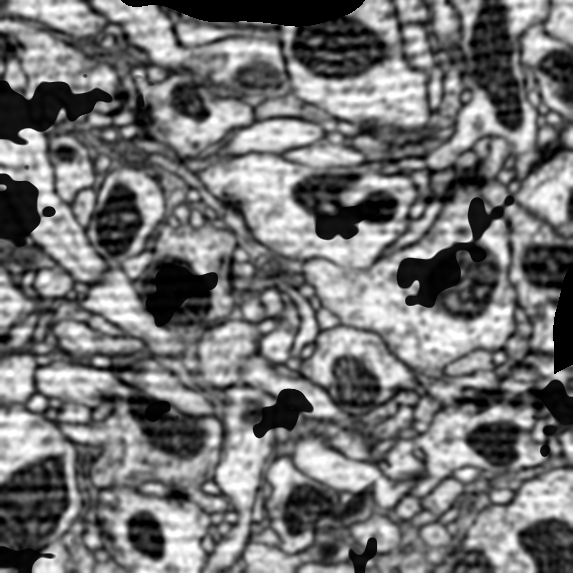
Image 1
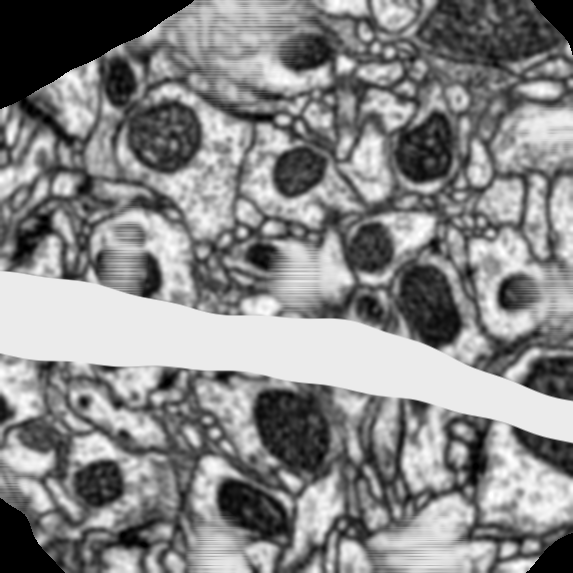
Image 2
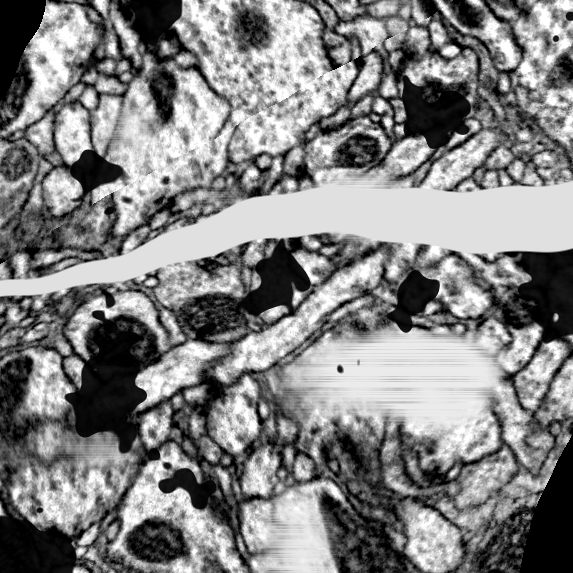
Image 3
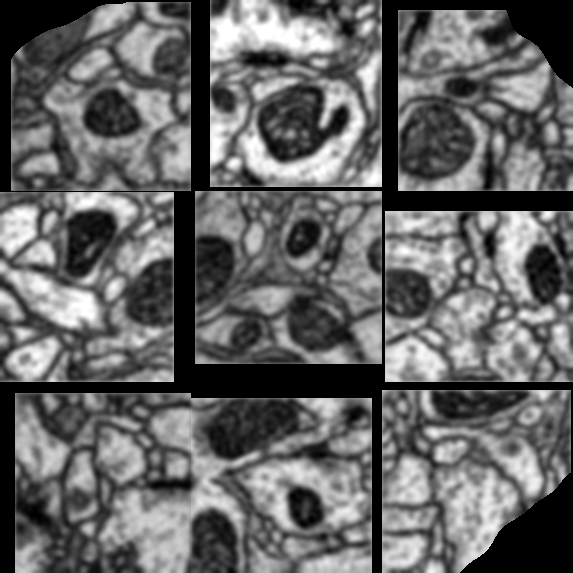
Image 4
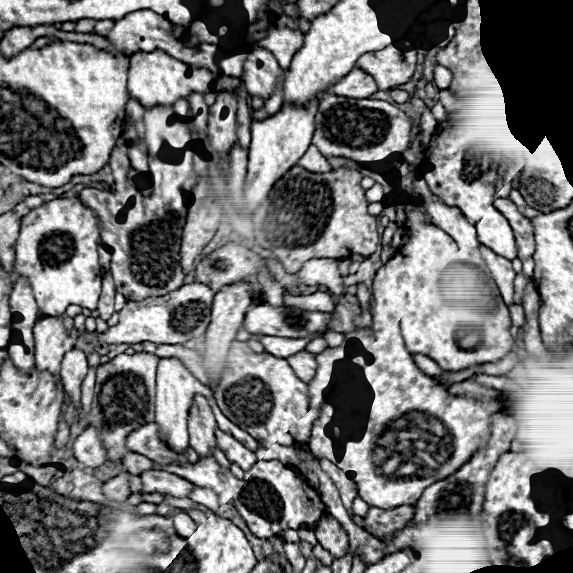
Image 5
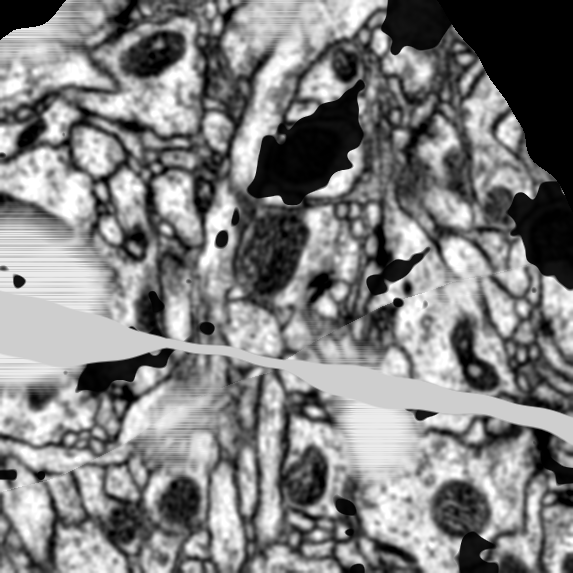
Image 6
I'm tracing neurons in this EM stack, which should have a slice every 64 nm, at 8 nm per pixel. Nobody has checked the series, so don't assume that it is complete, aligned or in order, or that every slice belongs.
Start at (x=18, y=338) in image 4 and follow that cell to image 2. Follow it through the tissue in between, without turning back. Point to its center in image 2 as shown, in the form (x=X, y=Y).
(x=330, y=566)

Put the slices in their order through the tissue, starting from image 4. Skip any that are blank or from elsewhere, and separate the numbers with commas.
4, 2, 5, 1, 6, 3

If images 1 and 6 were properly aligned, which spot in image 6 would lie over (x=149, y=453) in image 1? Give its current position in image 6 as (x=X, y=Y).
(x=119, y=302)

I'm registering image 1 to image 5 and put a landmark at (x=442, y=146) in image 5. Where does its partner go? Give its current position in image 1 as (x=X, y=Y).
(x=159, y=131)

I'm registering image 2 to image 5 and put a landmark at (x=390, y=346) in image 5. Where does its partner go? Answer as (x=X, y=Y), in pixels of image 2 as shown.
(x=195, y=220)

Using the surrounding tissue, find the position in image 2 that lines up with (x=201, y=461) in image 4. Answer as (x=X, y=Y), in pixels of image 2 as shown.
(x=464, y=353)

